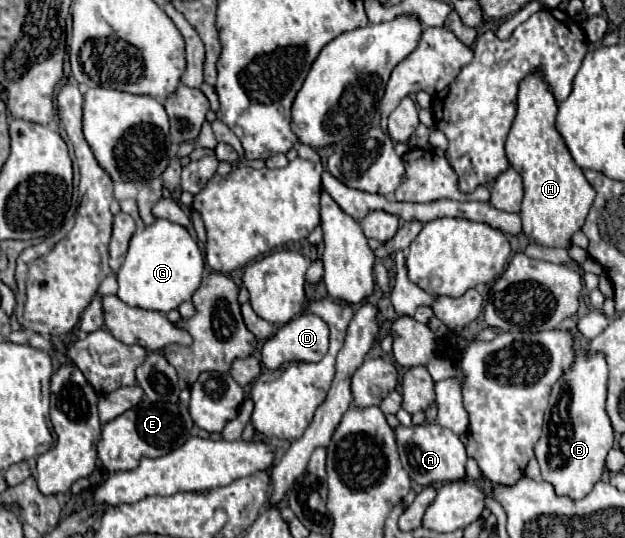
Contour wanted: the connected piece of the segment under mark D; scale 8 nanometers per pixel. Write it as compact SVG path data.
M314 313L282 325L262 347L262 363L276 371L292 361L316 363L328 353L328 325Z

